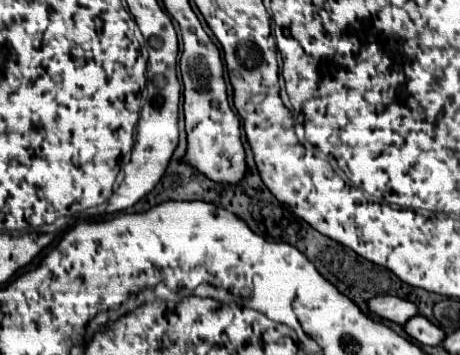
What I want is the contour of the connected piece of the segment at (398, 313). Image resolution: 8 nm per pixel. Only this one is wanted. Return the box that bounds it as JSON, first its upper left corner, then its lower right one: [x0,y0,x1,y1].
[368,295,418,325]

